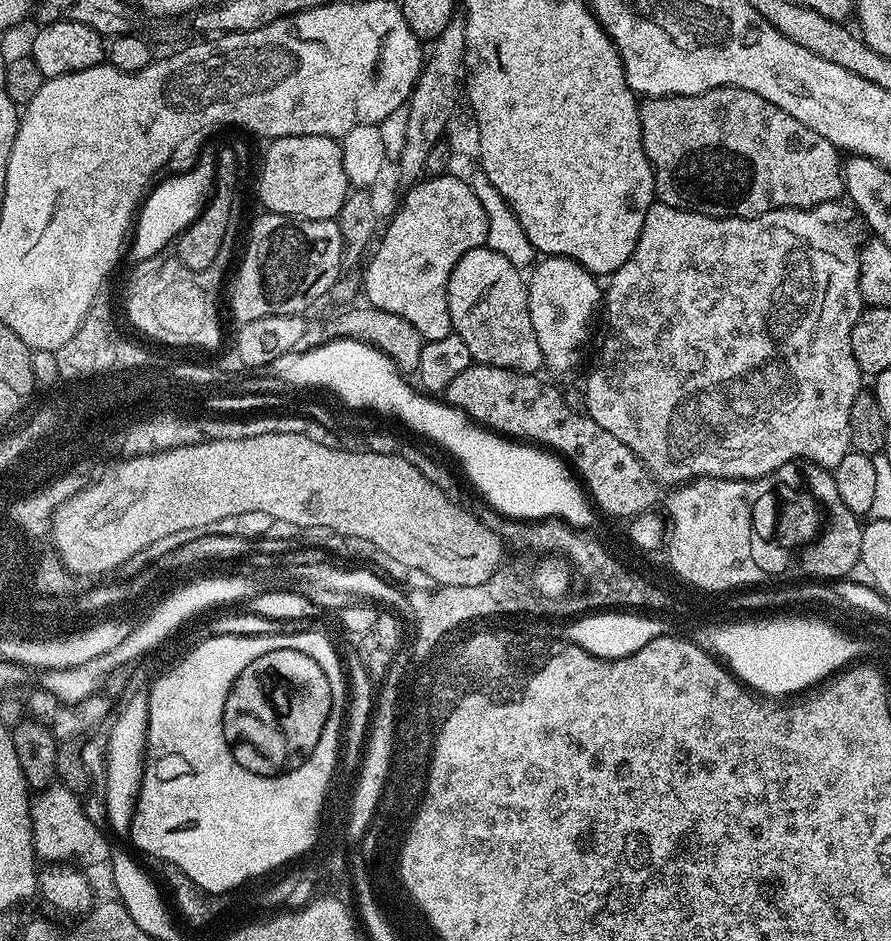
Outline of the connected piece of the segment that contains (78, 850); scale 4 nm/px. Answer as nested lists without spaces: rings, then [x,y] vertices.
[[[59,782],[44,791],[37,791],[30,800],[32,819],[32,845],[37,857],[44,862],[55,862],[60,866],[85,866],[84,864],[104,864],[110,860],[110,847],[104,837],[105,829],[88,817],[84,804],[75,791],[65,788]]]

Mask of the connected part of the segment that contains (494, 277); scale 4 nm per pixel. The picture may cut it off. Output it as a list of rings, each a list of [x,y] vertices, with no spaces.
[[[485,246],[458,258],[448,283],[448,313],[453,333],[466,342],[475,363],[515,372],[541,371],[544,359],[530,322],[525,277],[502,254]]]

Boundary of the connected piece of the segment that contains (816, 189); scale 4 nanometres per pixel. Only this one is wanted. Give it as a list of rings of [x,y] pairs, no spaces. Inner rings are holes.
[[[715,88],[709,92],[703,92],[697,96],[654,96],[645,99],[640,104],[640,129],[642,130],[642,142],[652,163],[652,174],[656,178],[655,199],[666,206],[681,208],[687,212],[701,212],[707,216],[743,216],[751,218],[761,216],[775,208],[813,208],[815,204],[825,204],[831,200],[839,201],[845,195],[844,190],[844,169],[842,167],[842,153],[822,134],[814,134],[810,126],[802,126],[798,118],[790,118],[786,110],[778,110],[774,102],[766,102],[766,98],[758,98],[750,90],[741,88]],[[720,115],[724,120],[712,120]]]

